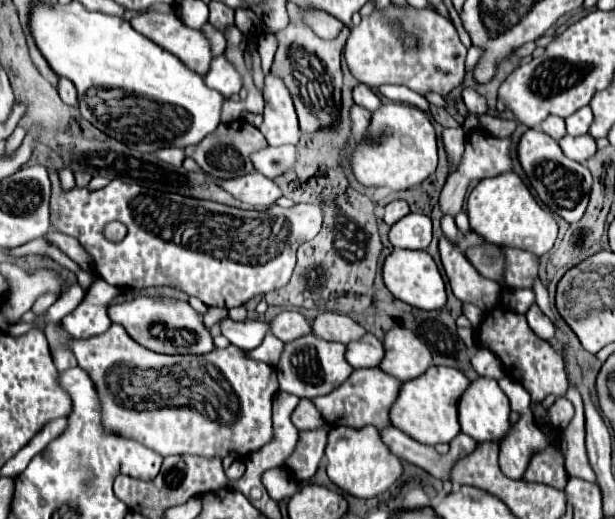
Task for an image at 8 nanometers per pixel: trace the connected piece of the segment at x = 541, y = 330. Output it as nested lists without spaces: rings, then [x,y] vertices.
[[[536,303],[528,309],[526,319],[528,319],[530,329],[532,329],[538,337],[542,337],[542,339],[552,339],[552,337],[554,337],[554,325],[552,325],[552,321],[538,309]]]

